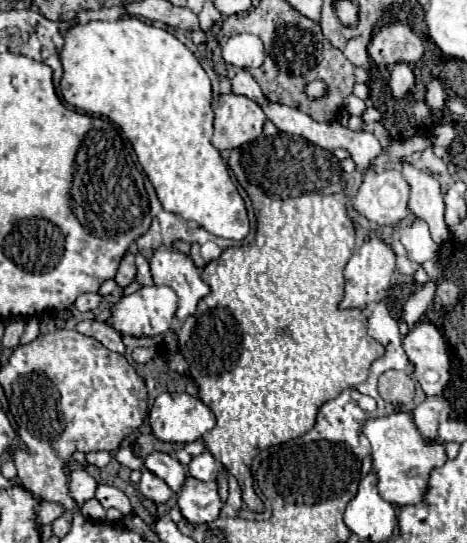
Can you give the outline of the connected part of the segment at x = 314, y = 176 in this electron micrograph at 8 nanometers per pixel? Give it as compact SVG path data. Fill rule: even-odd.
M269 120L263 126L263 134L253 140L247 142L235 150L231 150L231 156L227 160L231 172L235 174L237 182L243 186L243 190L247 192L247 196L251 198L255 216L257 216L257 234L255 240L249 244L241 246L233 246L223 250L223 254L209 262L203 268L203 280L209 284L211 294L205 296L199 306L197 312L193 316L189 316L175 332L175 350L183 352L183 358L189 364L189 378L195 382L197 386L197 394L199 398L211 408L211 412L215 414L217 422L215 428L211 432L203 434L203 444L205 448L213 454L213 458L229 472L237 478L239 488L243 492L243 502L247 504L249 510L253 512L263 512L263 502L259 500L259 496L253 490L253 478L251 478L251 470L249 464L255 458L257 452L269 448L269 446L277 446L283 444L287 440L293 440L301 434L305 434L307 430L313 428L315 424L315 416L317 410L323 402L337 398L345 388L357 386L361 382L367 380L369 376L369 366L375 358L379 358L383 354L383 346L379 342L375 342L373 338L369 338L367 330L365 330L365 318L361 314L361 310L339 310L339 302L343 298L343 268L347 264L347 260L351 258L351 250L355 246L355 226L347 216L347 202L349 196L345 194L345 186L343 186L343 168L339 164L339 160L335 158L333 152L327 152L325 148L319 148L317 144L311 144L309 140L303 140L301 136L287 136L285 132L279 132L279 128L275 128L275 124L271 124Z

